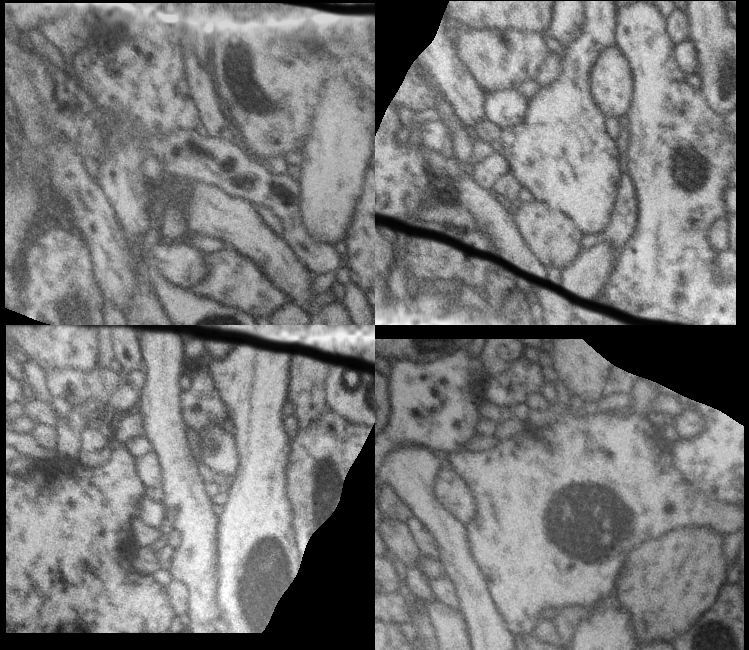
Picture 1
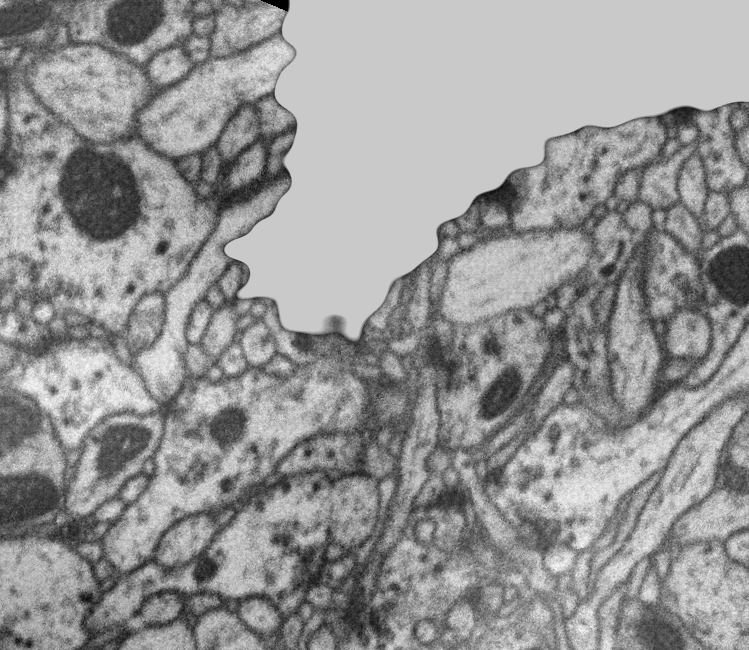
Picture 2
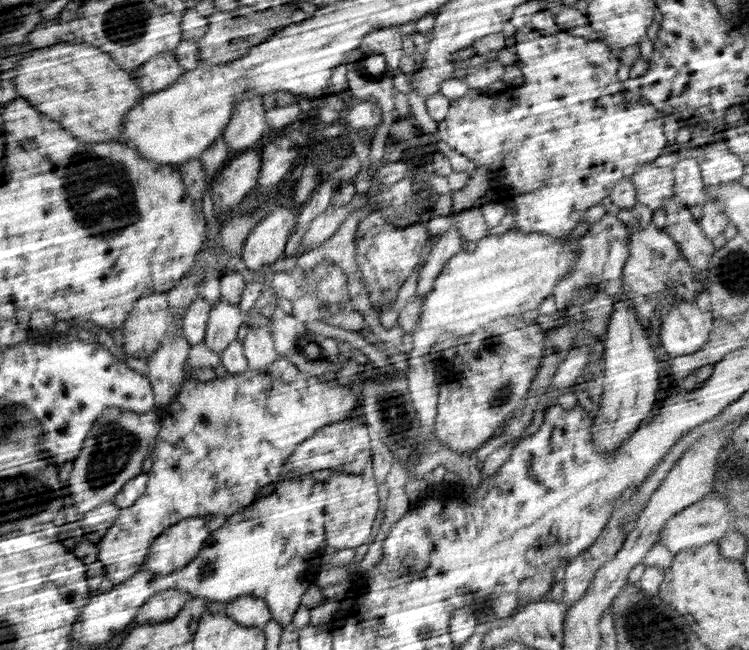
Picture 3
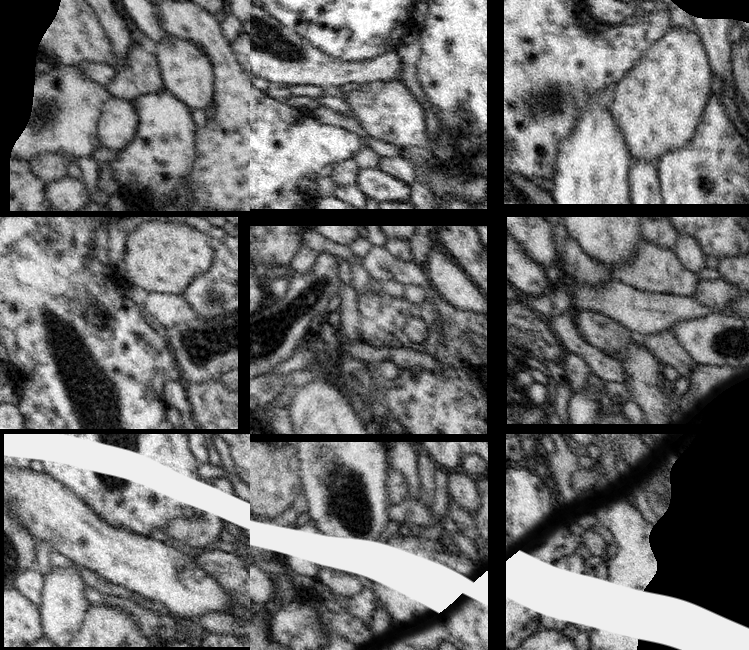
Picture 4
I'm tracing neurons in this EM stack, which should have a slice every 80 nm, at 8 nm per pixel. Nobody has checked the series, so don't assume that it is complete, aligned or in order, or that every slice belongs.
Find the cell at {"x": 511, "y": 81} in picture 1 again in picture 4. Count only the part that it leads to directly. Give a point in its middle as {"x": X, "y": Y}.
{"x": 58, "y": 112}

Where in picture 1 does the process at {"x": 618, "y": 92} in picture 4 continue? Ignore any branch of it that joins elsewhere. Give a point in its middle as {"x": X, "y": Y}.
{"x": 668, "y": 585}

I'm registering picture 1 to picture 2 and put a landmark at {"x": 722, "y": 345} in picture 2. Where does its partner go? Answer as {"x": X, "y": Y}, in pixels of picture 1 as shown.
{"x": 166, "y": 289}

